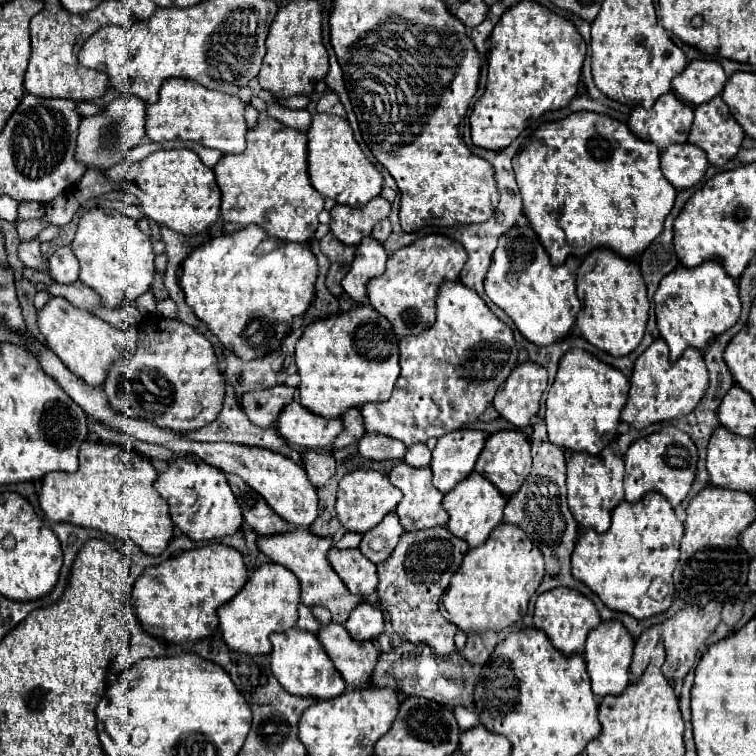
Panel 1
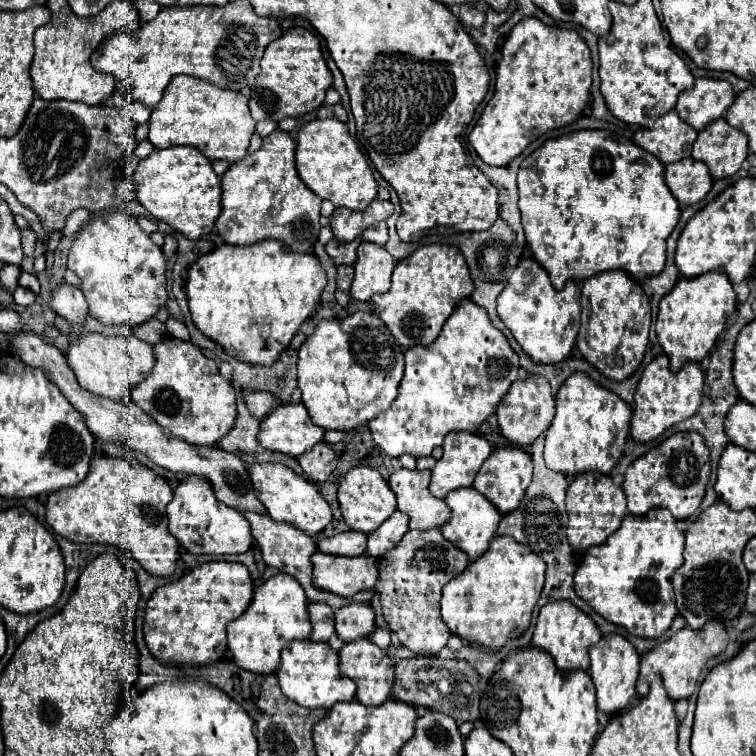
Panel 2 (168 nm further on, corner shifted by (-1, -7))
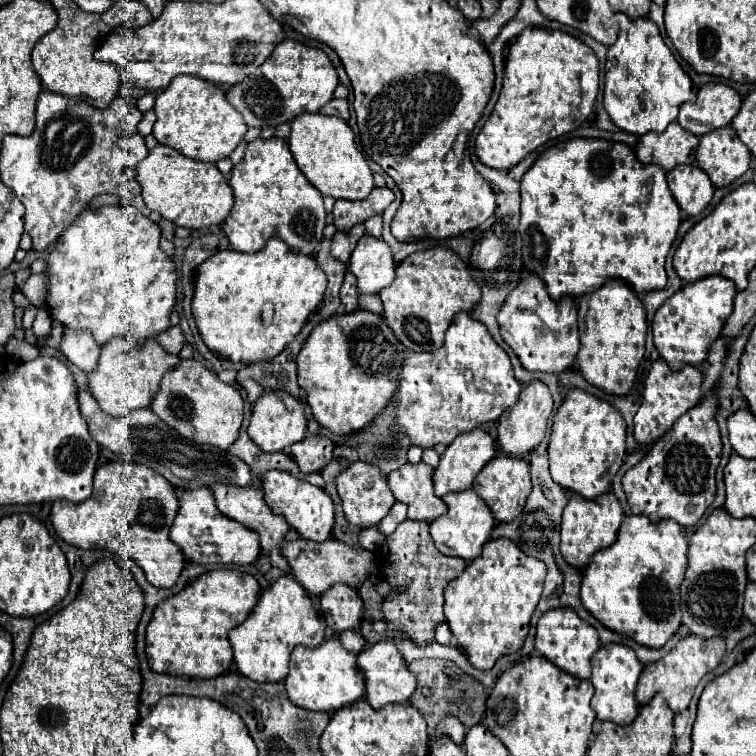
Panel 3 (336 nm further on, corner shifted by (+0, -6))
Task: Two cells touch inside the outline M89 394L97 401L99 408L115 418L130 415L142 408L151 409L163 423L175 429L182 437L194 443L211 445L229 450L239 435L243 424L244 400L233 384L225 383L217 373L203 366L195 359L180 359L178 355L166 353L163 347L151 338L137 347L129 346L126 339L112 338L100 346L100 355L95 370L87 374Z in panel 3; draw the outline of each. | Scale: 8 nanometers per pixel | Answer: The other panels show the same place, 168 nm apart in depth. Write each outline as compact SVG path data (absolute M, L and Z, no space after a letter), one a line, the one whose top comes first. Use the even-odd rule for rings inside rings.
M112 338L110 341L105 342L100 346L100 355L95 370L87 374L87 381L89 384L89 394L91 394L95 401L97 401L99 408L105 413L115 418L122 418L130 415L132 411L136 411L142 408L148 408L155 394L158 394L160 382L162 377L168 370L178 366L180 357L178 355L172 355L166 353L163 347L151 338L142 342L137 347L129 346L126 339Z
M193 358L180 359L178 366L163 375L158 394L154 395L148 409L185 439L229 450L243 424L244 400L233 384L225 383L217 376Z

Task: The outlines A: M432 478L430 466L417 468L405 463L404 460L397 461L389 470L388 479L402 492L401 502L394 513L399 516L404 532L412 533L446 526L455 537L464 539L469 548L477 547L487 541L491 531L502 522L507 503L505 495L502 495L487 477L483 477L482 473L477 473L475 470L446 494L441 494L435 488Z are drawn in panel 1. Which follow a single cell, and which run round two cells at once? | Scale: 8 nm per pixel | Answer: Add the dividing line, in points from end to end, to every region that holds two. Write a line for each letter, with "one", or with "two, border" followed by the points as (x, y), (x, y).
A: two, border (444, 494), (441, 504), (448, 515), (446, 525)

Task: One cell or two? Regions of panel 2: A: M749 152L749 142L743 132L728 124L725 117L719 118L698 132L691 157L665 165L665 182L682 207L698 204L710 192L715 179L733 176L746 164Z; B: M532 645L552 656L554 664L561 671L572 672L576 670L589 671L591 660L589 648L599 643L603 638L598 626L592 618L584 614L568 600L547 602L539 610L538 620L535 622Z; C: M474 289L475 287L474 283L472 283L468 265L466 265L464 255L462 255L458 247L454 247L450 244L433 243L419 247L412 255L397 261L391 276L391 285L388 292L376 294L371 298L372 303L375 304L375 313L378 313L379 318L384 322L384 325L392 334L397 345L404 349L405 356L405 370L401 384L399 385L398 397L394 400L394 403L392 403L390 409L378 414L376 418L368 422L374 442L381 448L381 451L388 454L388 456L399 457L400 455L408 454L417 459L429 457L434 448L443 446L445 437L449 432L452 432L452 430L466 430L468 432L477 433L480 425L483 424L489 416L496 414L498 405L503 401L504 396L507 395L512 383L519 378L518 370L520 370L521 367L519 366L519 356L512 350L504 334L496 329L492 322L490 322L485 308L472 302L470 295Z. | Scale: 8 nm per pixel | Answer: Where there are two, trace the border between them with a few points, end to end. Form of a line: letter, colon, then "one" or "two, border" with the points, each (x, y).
A: two, border (691, 157), (700, 161), (714, 179)
B: one
C: two, border (469, 298), (463, 299), (455, 307), (437, 336), (428, 345), (416, 345), (404, 350)

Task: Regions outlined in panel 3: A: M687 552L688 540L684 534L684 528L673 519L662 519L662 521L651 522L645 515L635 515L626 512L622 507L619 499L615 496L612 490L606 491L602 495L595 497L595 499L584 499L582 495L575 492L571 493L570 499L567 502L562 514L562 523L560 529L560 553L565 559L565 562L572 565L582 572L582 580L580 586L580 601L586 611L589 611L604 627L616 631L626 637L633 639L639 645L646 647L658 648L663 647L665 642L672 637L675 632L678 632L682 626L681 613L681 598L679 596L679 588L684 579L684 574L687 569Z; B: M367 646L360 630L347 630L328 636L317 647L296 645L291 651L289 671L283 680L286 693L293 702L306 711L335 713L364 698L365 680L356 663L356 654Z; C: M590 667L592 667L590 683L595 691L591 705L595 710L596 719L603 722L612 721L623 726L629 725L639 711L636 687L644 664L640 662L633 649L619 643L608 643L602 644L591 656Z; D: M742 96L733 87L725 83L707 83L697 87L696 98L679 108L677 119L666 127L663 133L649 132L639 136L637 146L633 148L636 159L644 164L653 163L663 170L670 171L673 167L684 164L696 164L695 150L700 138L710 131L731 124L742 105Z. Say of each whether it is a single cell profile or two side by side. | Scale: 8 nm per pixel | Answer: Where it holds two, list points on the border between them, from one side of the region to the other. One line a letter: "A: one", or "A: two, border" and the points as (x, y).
A: two, border (626, 512), (616, 530), (614, 540), (608, 546), (598, 550), (581, 570)
B: two, border (334, 635), (348, 650), (355, 654)
C: one
D: two, border (676, 119), (681, 126), (699, 138)

